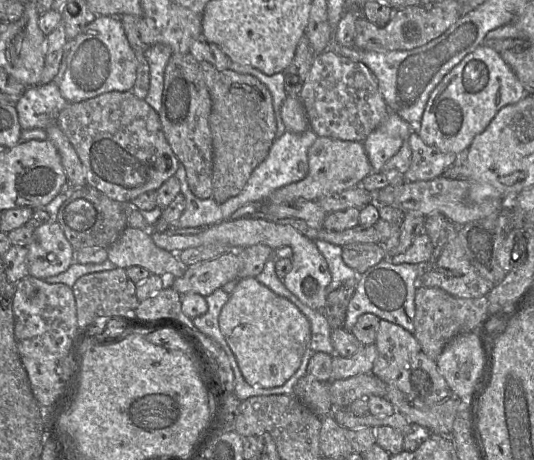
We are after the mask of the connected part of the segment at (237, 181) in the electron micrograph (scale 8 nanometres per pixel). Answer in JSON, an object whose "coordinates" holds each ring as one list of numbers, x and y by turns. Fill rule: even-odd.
{"coordinates":[[199,62,212,100,209,125,213,142,213,195,217,203,237,196,245,187,254,169,268,156,276,139,277,122,272,95,265,84,250,74,231,69,220,70,212,63]]}

